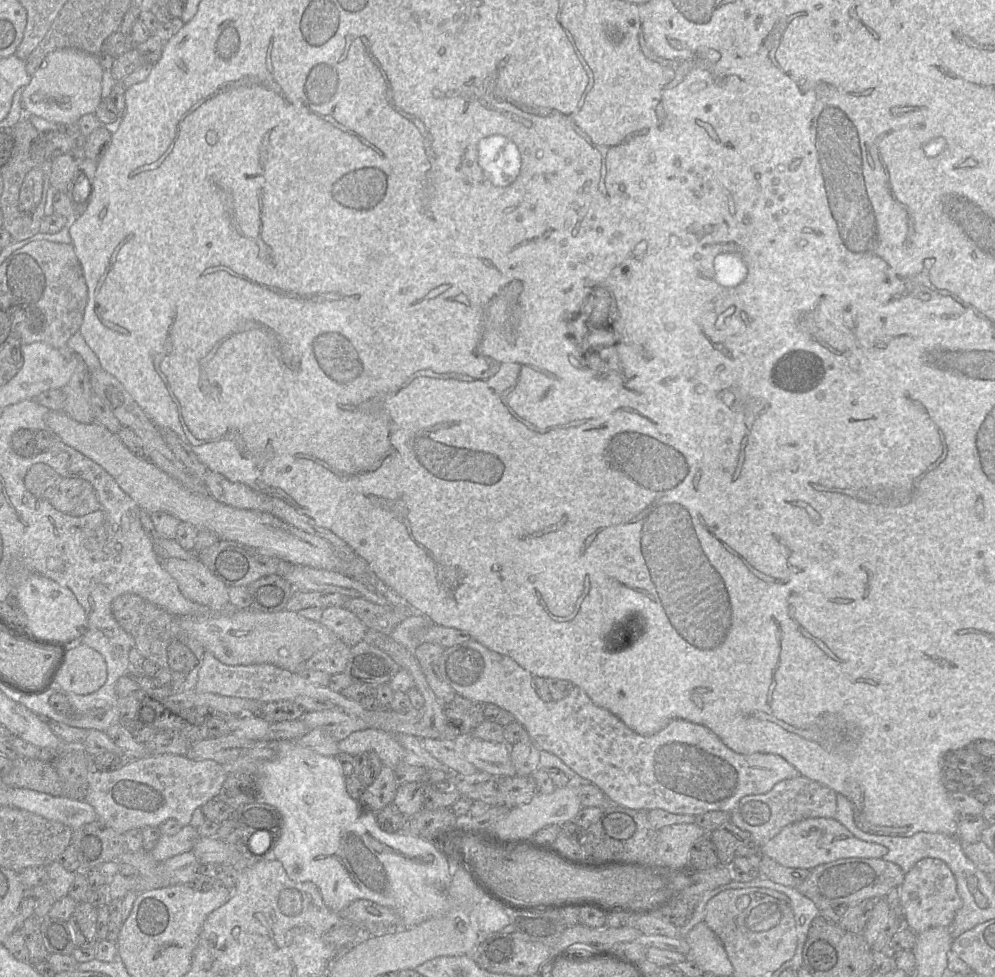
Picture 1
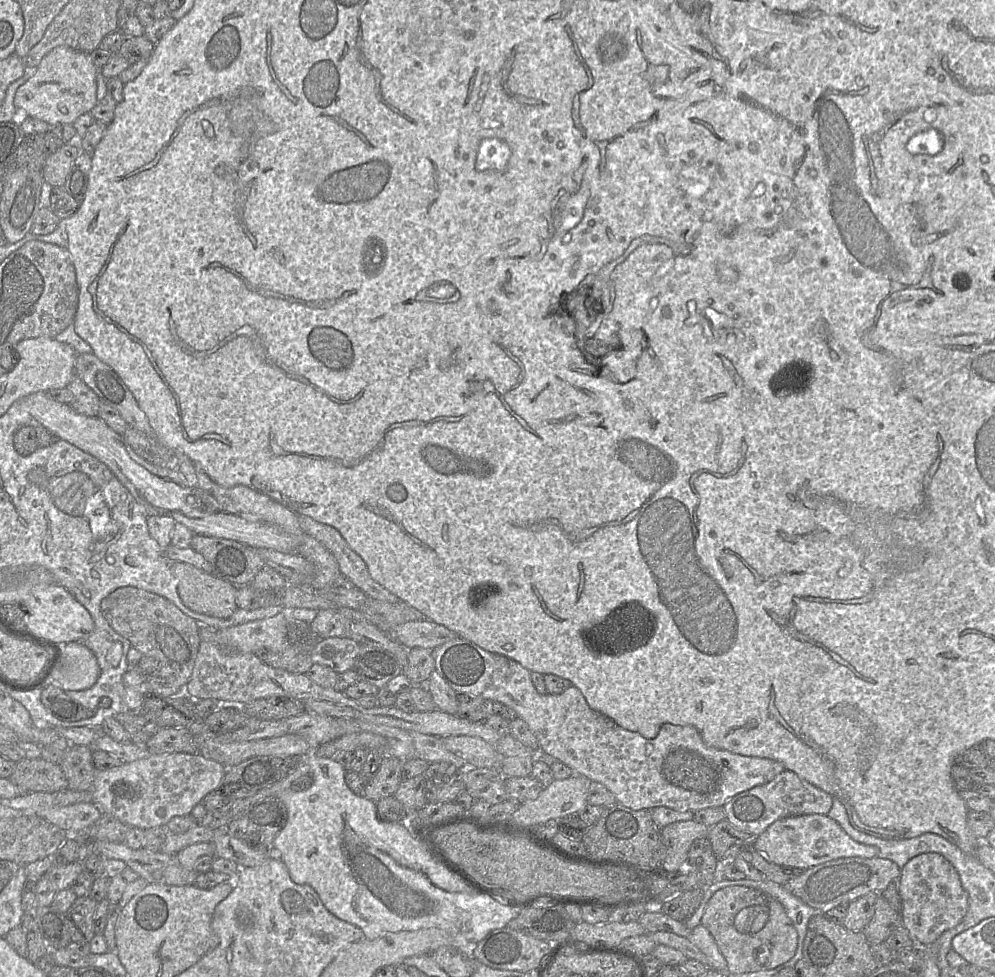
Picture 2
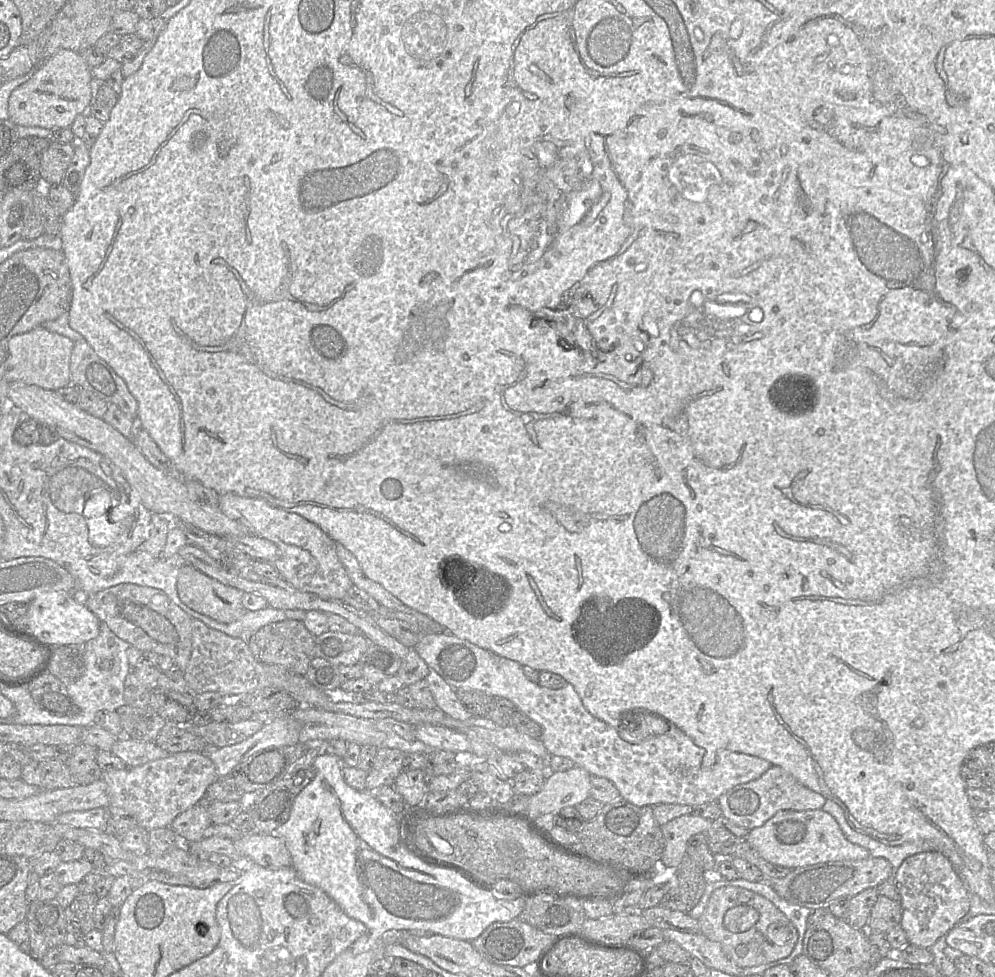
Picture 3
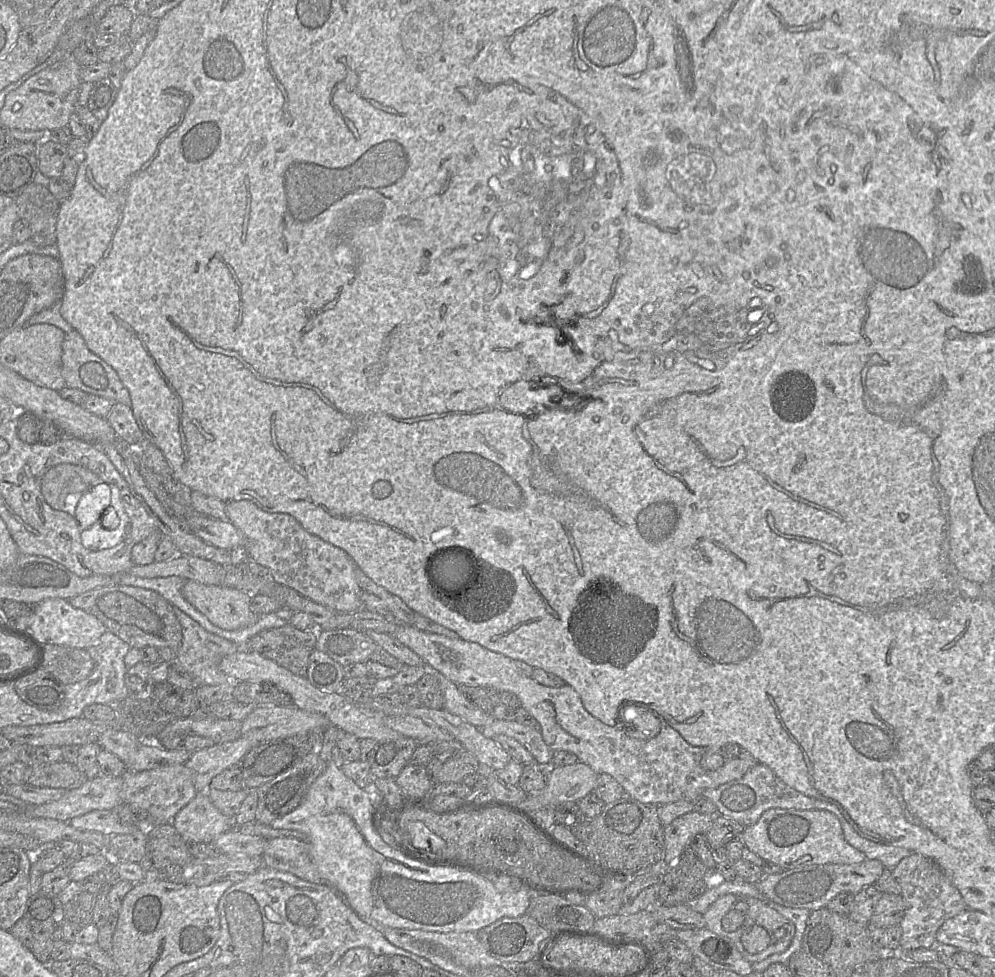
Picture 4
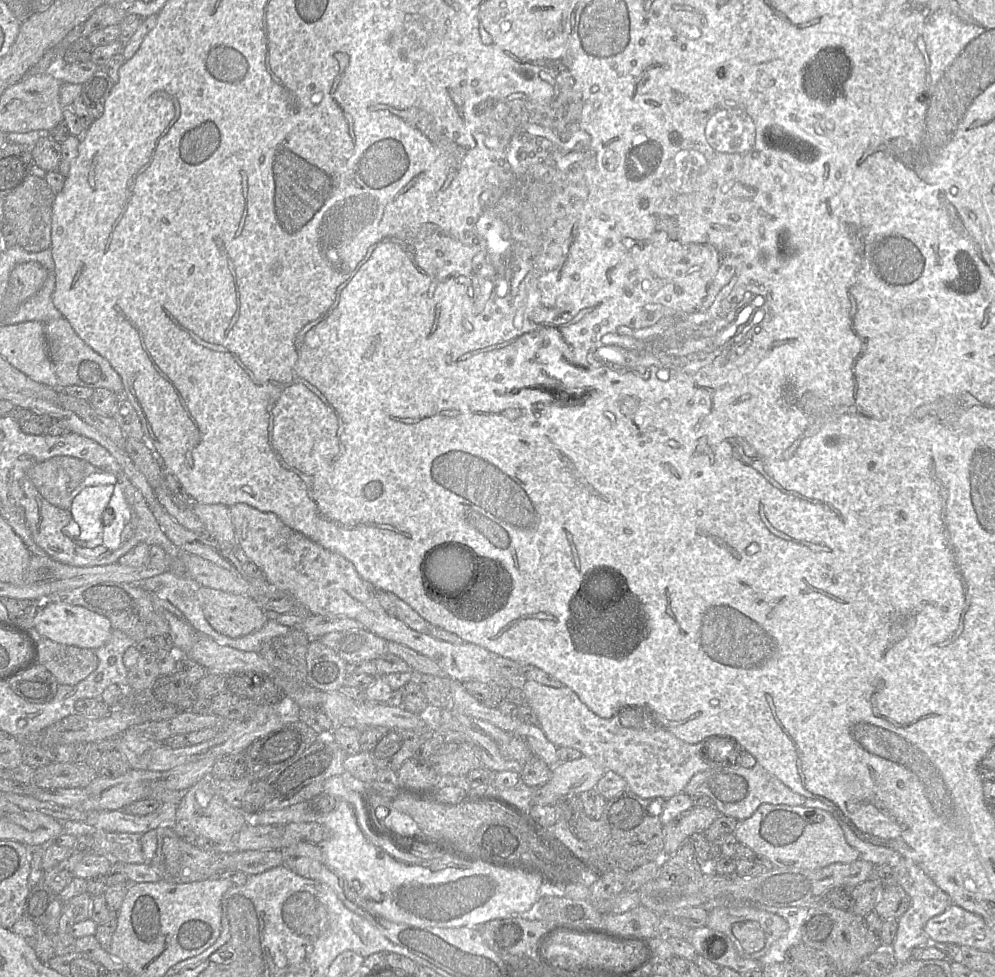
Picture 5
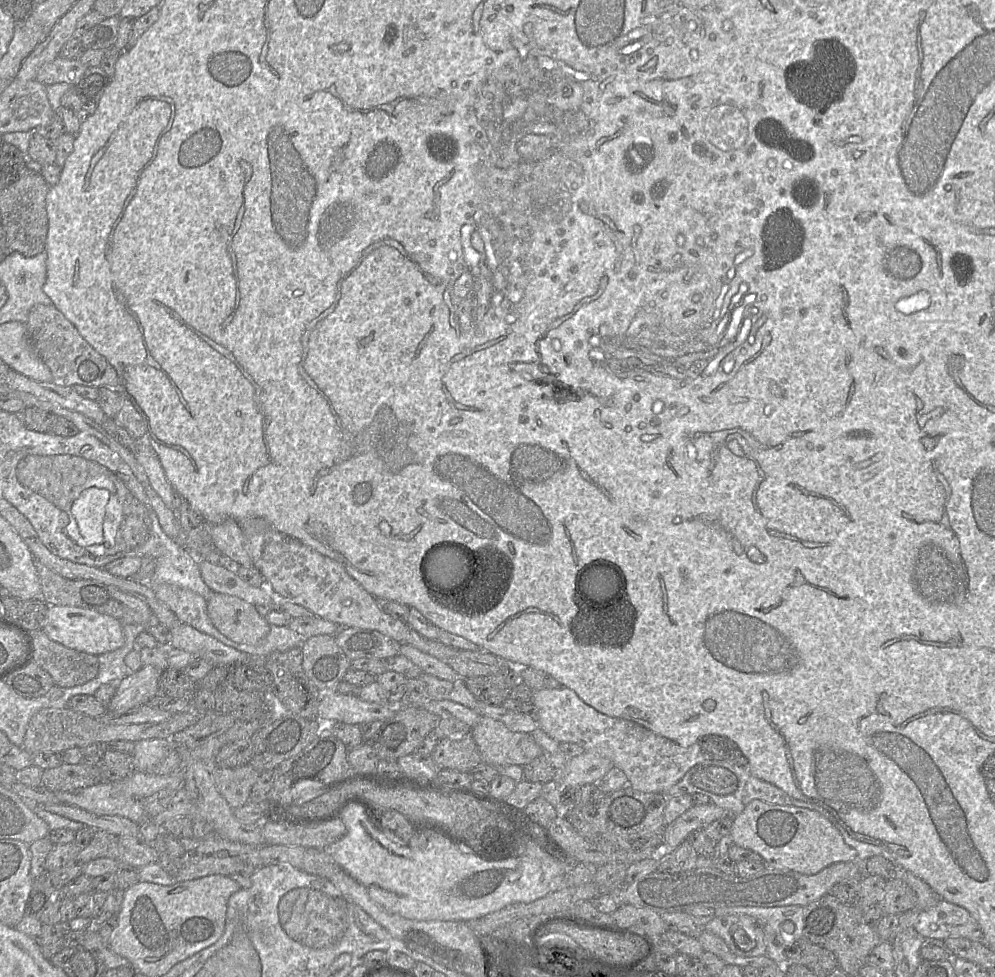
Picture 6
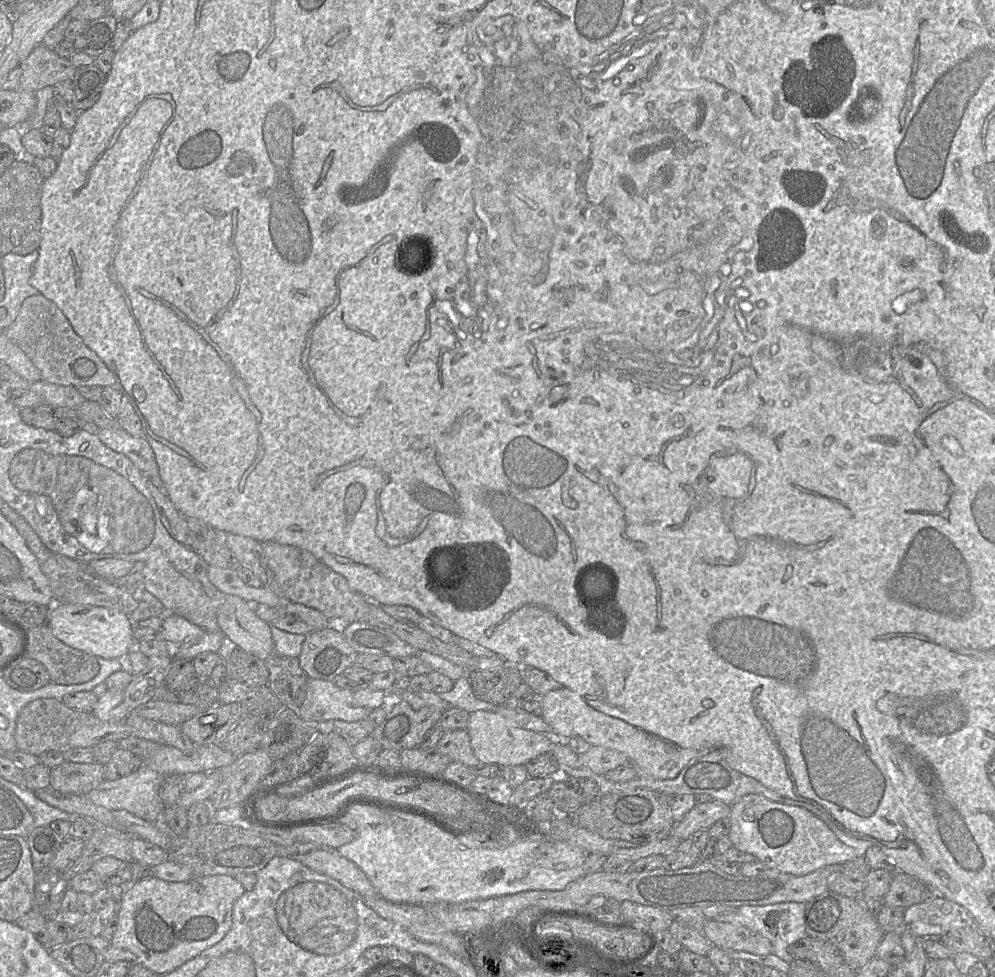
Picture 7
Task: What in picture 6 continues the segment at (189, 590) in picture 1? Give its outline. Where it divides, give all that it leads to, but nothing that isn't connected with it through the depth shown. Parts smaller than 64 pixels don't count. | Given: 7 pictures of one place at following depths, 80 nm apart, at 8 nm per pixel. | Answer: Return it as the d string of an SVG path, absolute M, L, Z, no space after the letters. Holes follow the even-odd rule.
M214 592L207 601L207 613L215 628L235 643L255 645L270 630L255 605L236 596Z

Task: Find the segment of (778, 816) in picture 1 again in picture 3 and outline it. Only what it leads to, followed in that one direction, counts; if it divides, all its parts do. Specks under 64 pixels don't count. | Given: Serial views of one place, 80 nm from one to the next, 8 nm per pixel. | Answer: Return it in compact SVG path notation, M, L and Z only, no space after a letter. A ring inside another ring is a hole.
M772 765L759 778L736 785L723 793L717 799L717 803L721 808L722 816L738 826L751 830L762 826L779 811L822 809L826 800L821 794L800 784L781 767Z

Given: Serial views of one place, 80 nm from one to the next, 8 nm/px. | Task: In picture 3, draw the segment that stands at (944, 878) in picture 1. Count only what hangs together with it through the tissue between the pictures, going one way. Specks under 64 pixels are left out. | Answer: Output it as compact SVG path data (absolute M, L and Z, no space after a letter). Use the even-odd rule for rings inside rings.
M921 852L906 858L894 877L902 908L900 926L910 945L930 949L970 910L970 893L950 860L941 852Z

